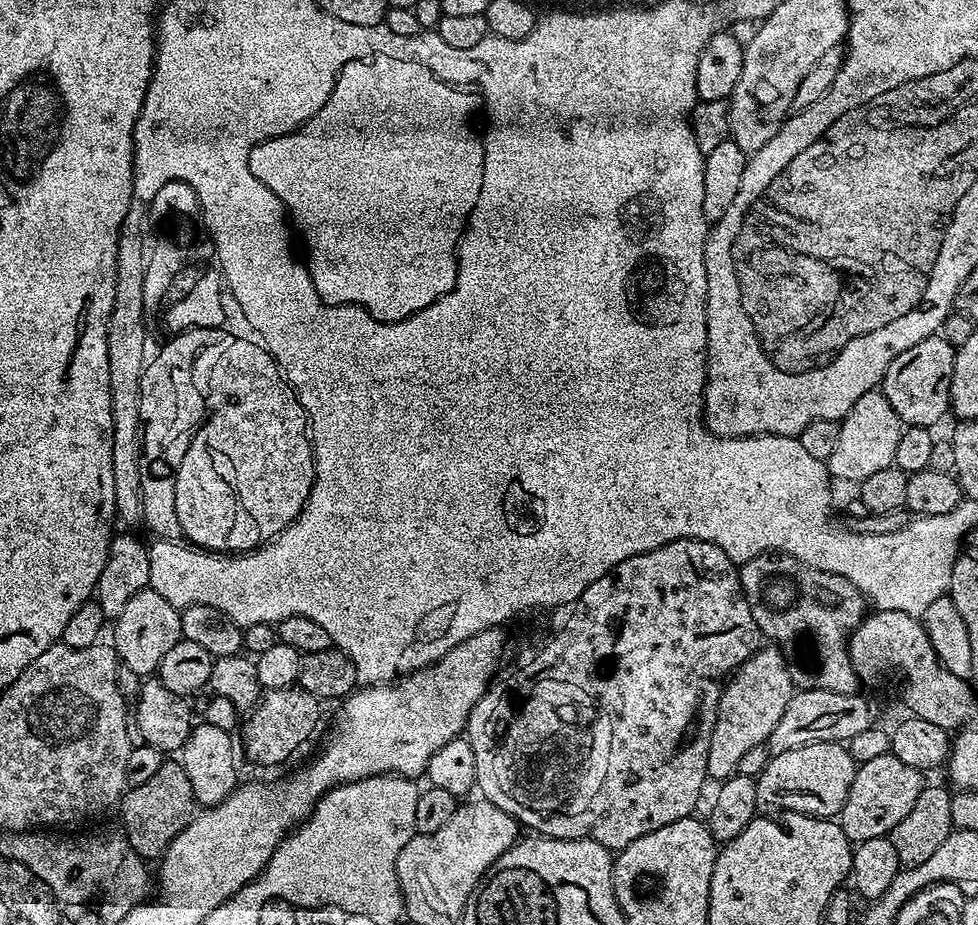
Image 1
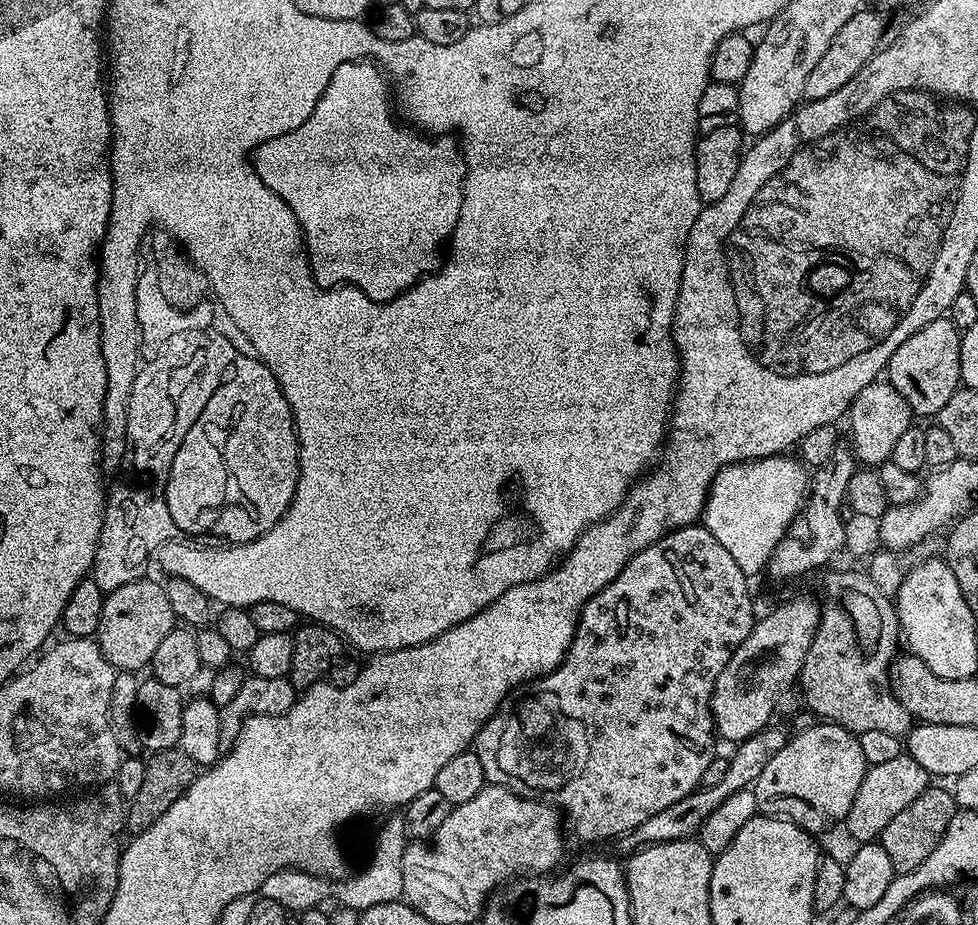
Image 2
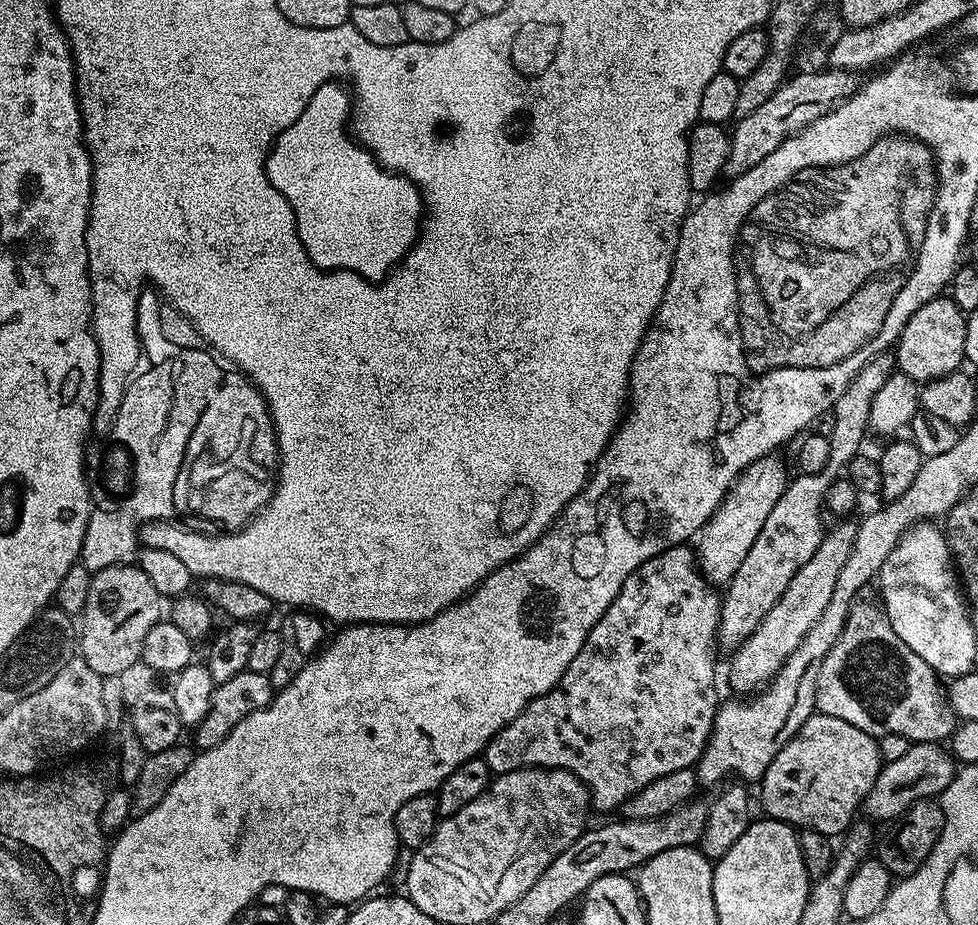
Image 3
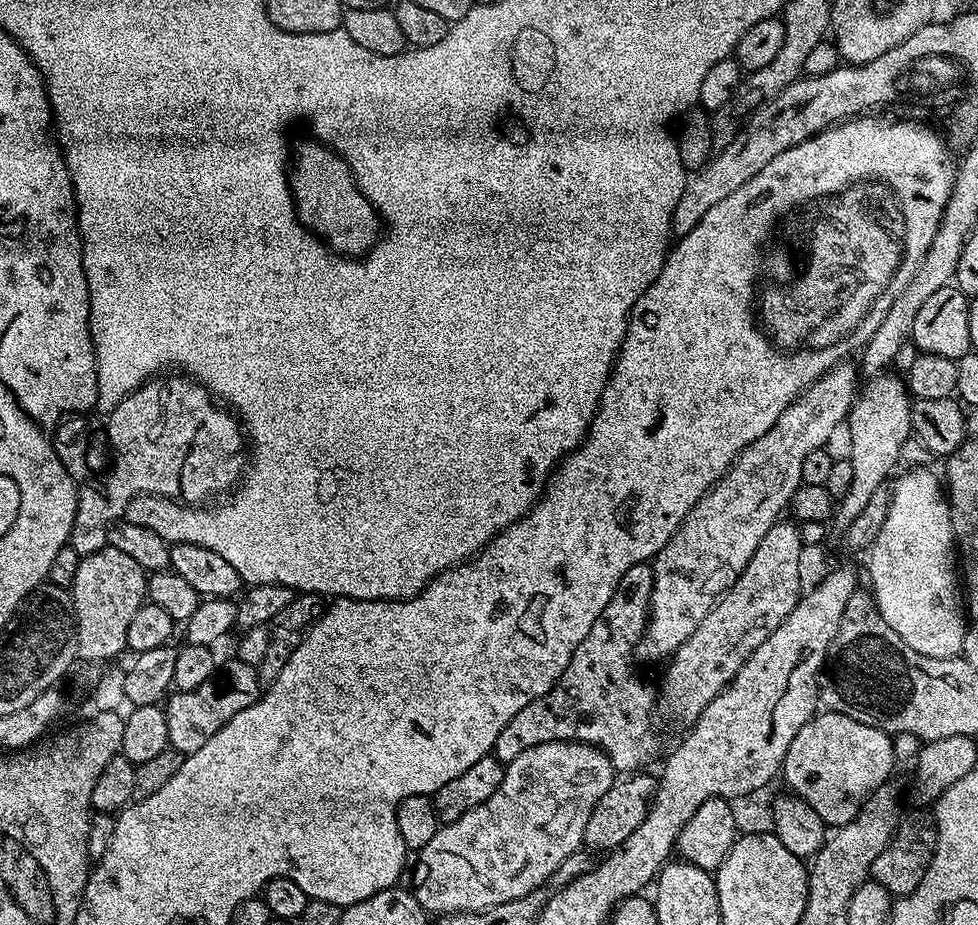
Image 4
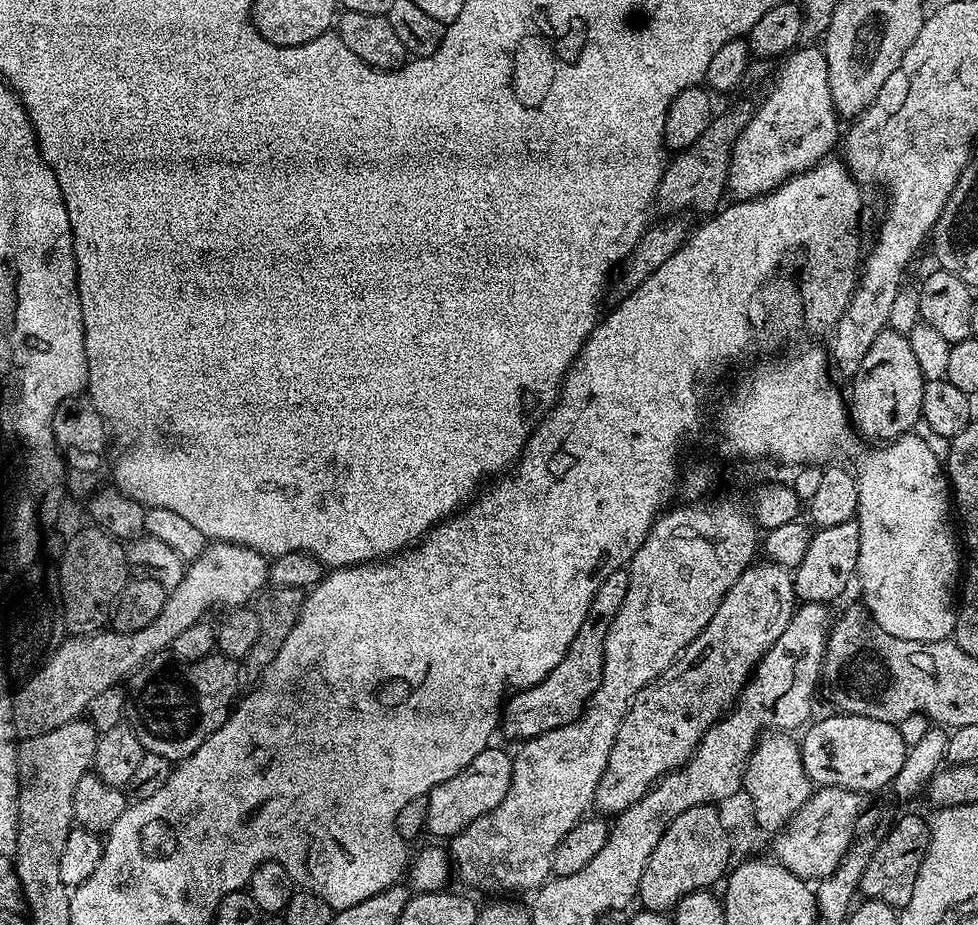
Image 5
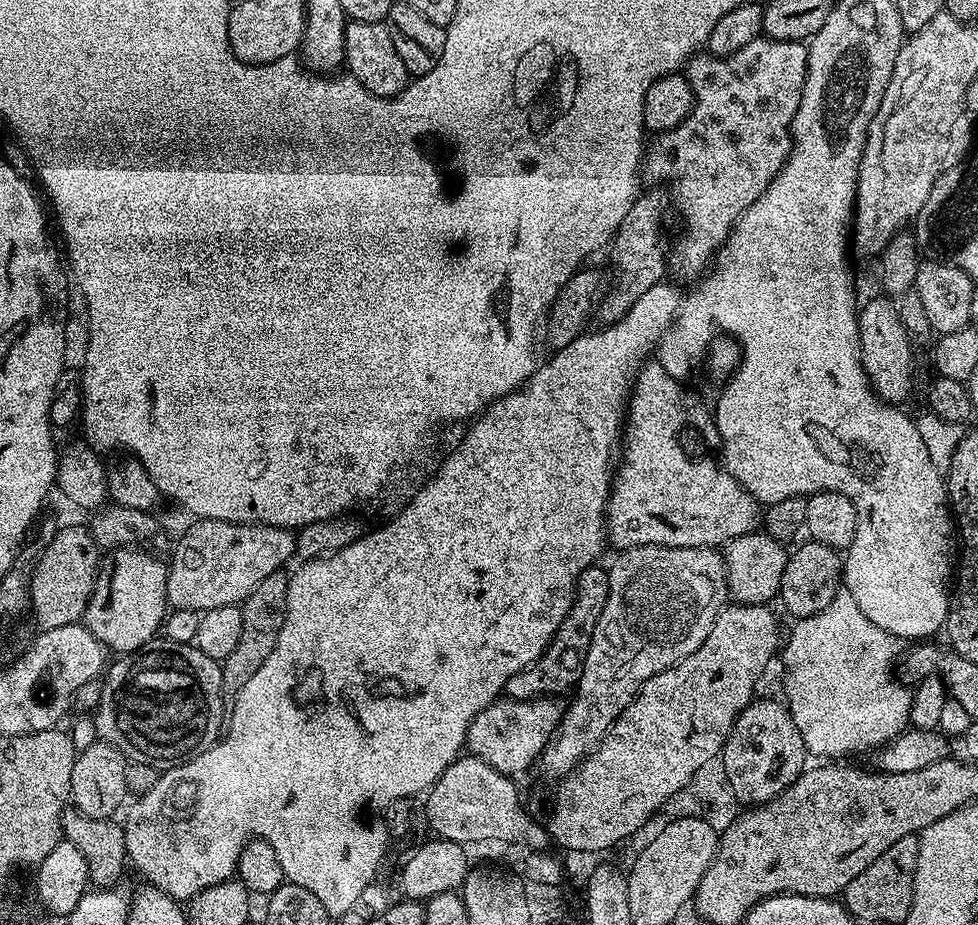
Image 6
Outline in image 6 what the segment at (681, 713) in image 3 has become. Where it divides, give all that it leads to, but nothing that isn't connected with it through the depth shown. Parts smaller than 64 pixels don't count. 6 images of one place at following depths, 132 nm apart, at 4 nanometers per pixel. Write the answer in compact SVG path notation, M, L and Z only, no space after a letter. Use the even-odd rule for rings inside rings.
M593 566L582 570L576 583L576 597L572 599L570 610L558 626L554 638L548 648L536 659L531 668L514 674L510 682L506 682L503 690L505 697L514 700L534 700L537 698L556 698L569 688L575 689L584 671L586 654L590 650L590 638L594 638L594 626L598 626L598 618L602 614L602 606L606 606L606 598L610 594L610 578L608 568Z

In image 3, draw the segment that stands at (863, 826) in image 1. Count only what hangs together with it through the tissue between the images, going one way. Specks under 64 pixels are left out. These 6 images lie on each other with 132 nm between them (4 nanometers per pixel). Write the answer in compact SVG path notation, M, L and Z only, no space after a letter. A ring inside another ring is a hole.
M909 743L906 754L896 761L884 764L880 769L874 786L870 786L870 794L866 794L862 805L862 812L869 821L884 820L891 822L914 802L938 798L950 786L952 779L956 777L958 764L950 755L947 747L935 744Z

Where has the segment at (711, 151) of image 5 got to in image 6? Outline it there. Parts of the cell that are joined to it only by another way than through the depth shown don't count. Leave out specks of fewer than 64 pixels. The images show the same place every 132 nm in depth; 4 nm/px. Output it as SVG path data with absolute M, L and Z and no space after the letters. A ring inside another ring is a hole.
M660 186L650 190L652 191L646 190L637 195L630 210L626 210L626 218L622 218L622 226L618 226L610 241L612 264L616 267L616 281L613 284L611 281L610 287L601 295L600 302L596 305L594 320L597 325L613 324L621 320L630 310L630 306L634 306L634 302L638 302L638 298L646 294L646 290L650 290L650 286L665 279L670 240L664 237L660 227L668 220L670 196Z

